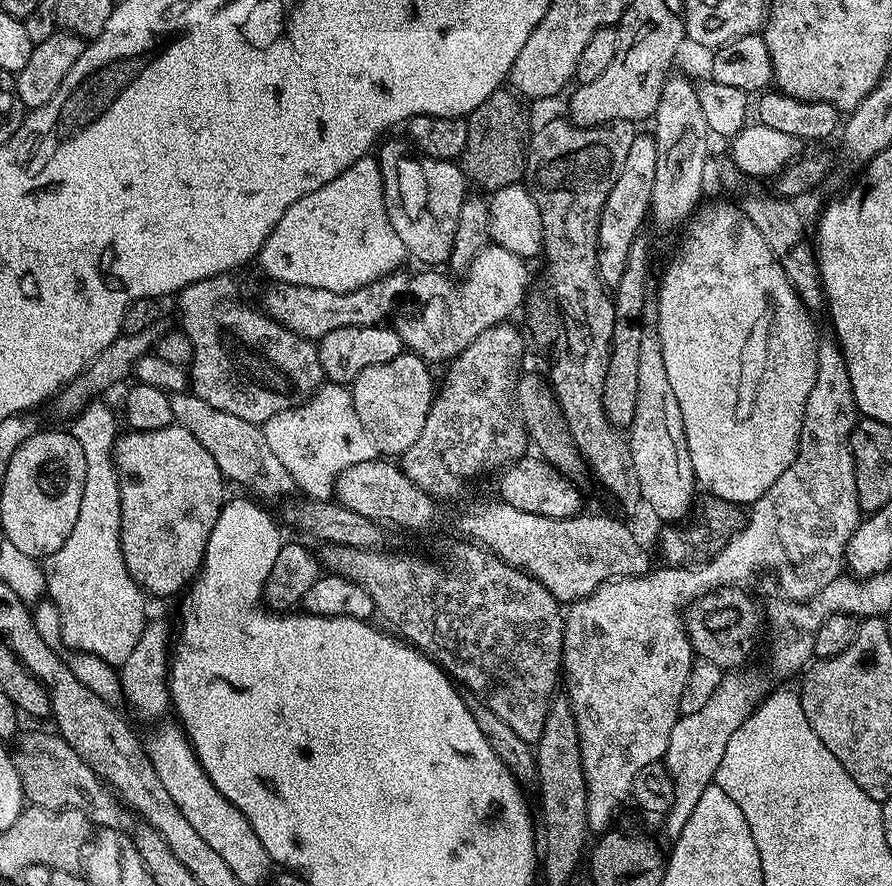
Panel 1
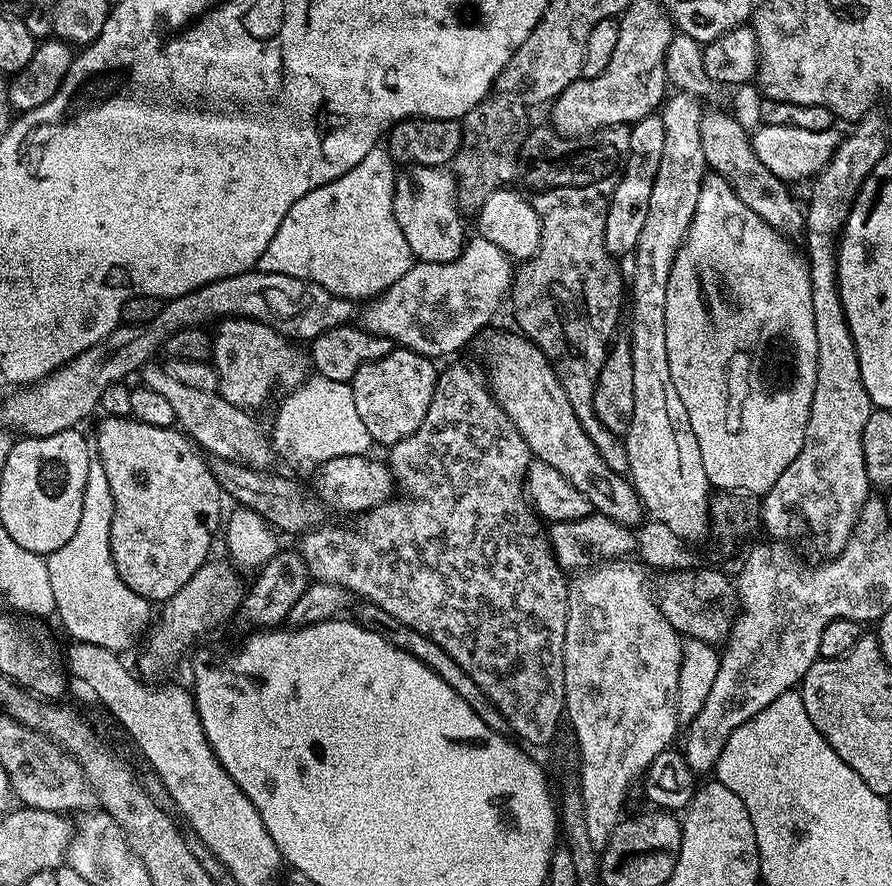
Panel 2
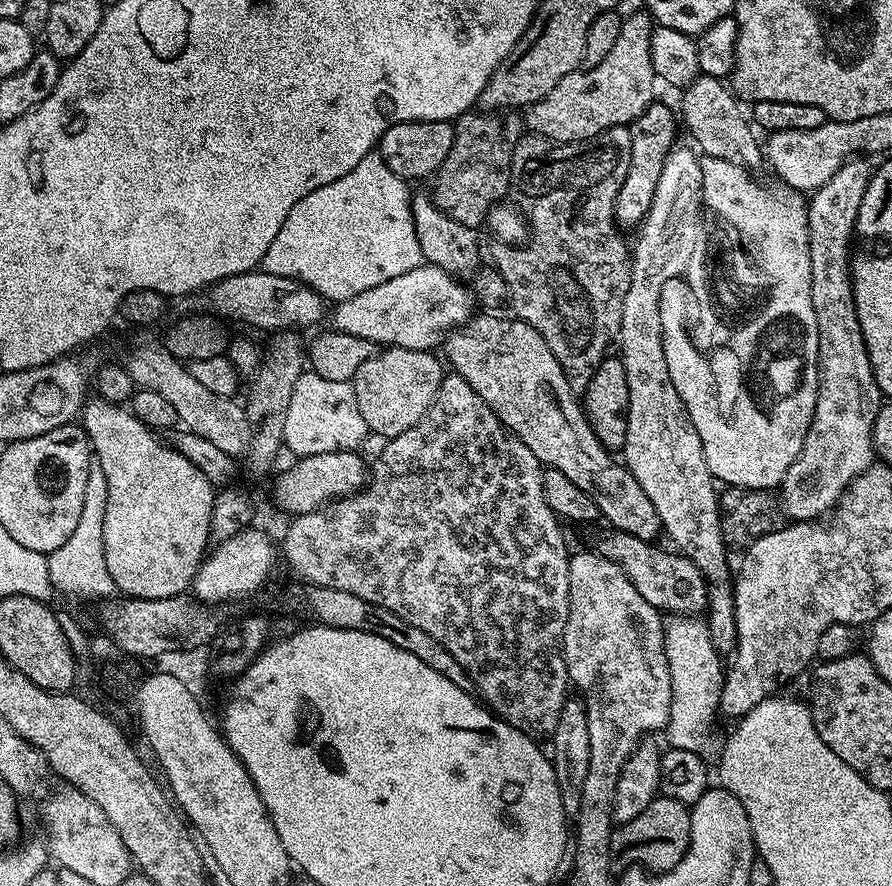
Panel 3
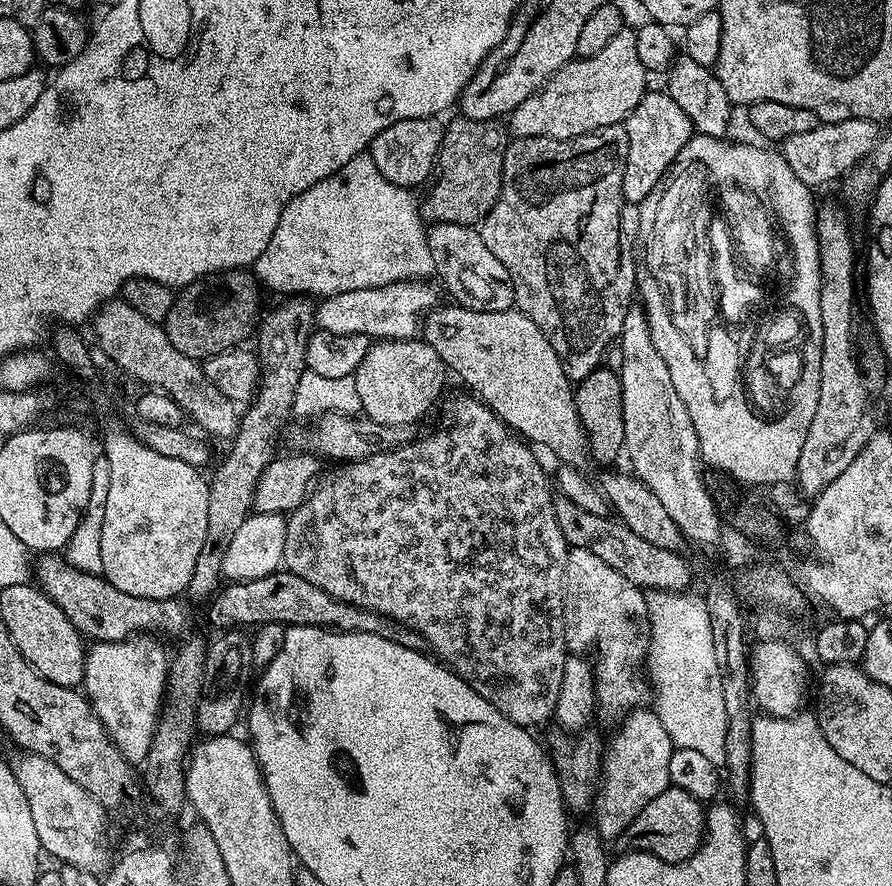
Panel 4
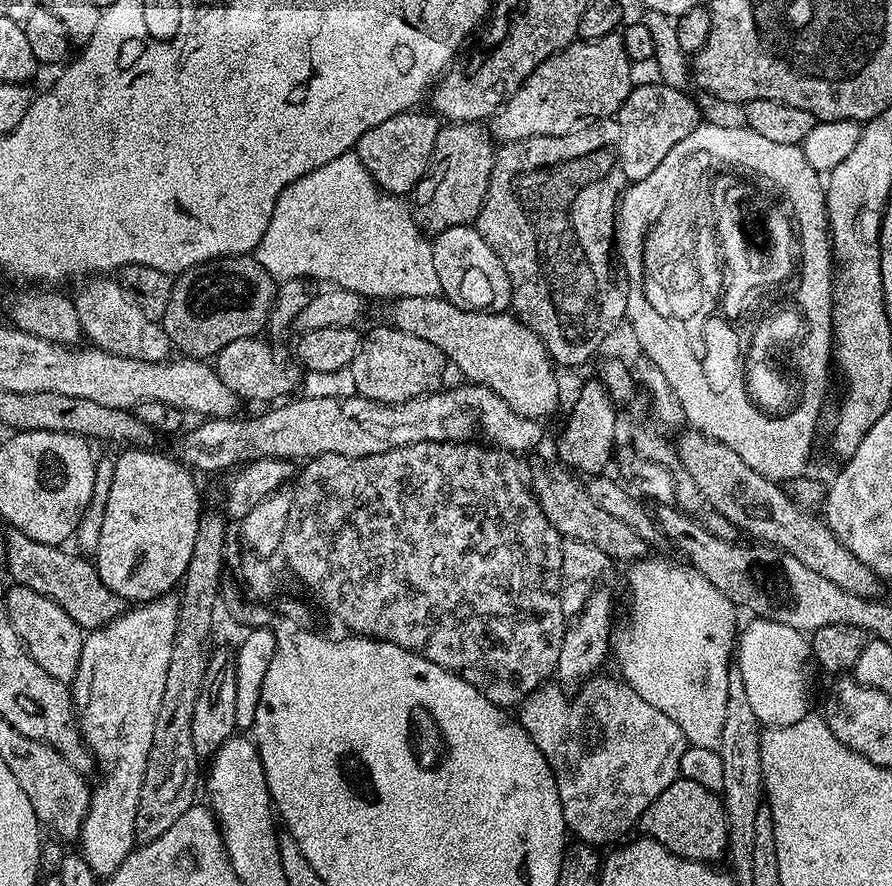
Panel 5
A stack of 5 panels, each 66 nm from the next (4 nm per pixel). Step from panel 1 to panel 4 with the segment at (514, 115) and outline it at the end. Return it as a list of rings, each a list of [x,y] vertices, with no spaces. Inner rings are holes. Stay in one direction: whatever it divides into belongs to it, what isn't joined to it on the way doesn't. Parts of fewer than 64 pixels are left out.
[[[457,115],[455,119],[447,121],[442,146],[436,156],[435,172],[427,185],[428,193],[420,200],[420,215],[429,225],[479,225],[502,190],[509,133],[504,133],[499,128],[501,125],[494,120],[475,120],[462,115]]]

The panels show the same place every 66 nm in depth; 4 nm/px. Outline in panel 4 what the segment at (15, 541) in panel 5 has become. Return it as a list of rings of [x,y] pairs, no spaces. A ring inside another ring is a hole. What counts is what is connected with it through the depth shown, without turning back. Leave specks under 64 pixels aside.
[[[44,554],[39,560],[40,565],[36,564],[34,568],[35,583],[41,592],[46,593],[64,611],[66,618],[74,622],[81,636],[89,641],[118,642],[129,640],[137,634],[155,632],[183,637],[189,631],[187,628],[192,624],[192,616],[188,613],[189,605],[183,599],[134,598],[134,594],[122,594],[118,586],[110,586],[103,575],[78,570],[63,555]]]

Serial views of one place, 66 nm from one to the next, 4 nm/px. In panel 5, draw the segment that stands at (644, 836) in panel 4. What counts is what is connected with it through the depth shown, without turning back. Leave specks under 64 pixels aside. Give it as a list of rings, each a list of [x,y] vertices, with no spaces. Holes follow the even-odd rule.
[[[678,778],[644,812],[642,825],[651,839],[683,860],[716,862],[729,851],[728,818],[724,801],[717,793],[698,782]]]

